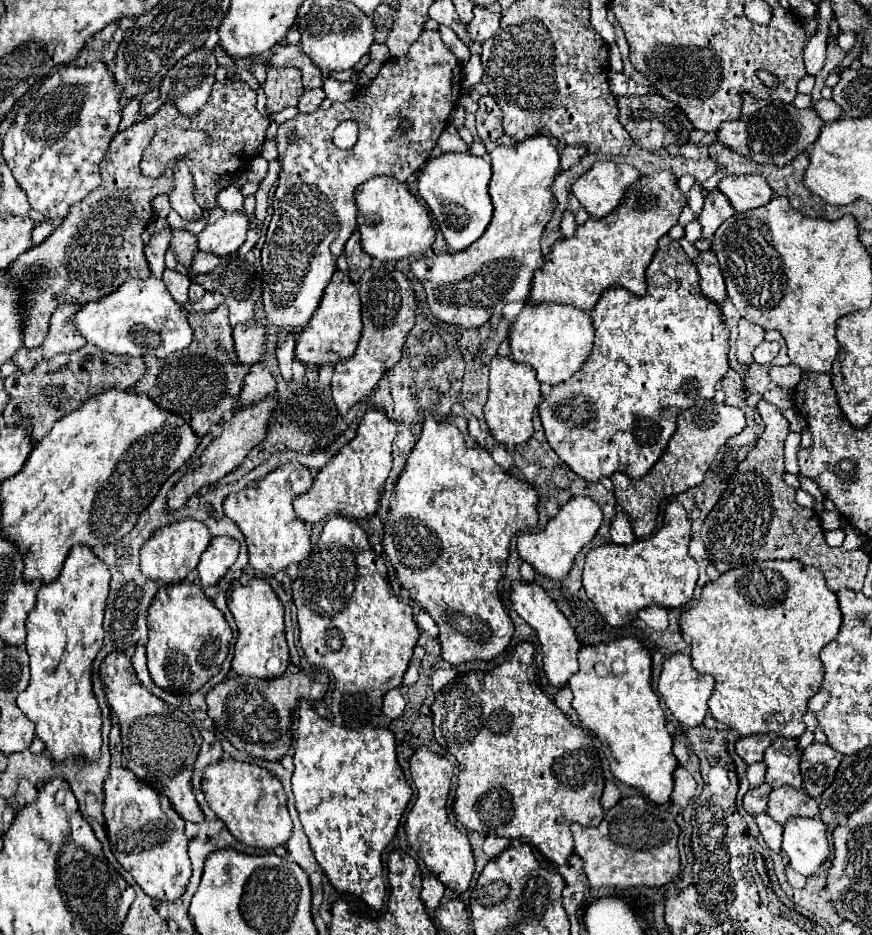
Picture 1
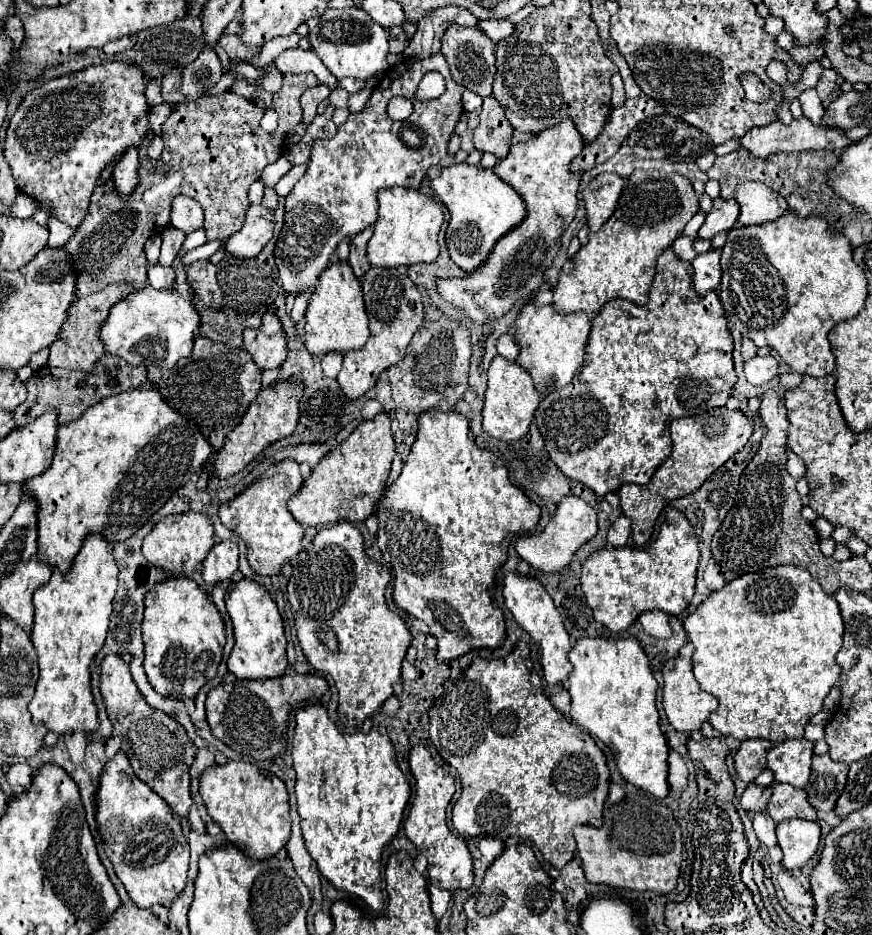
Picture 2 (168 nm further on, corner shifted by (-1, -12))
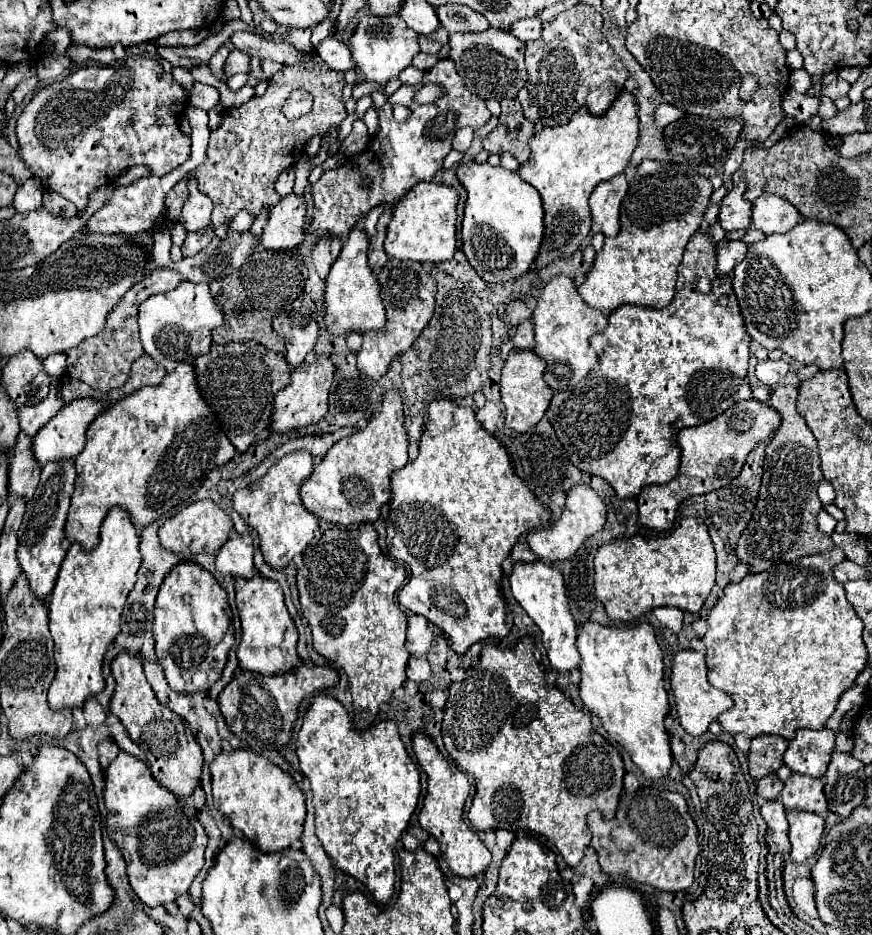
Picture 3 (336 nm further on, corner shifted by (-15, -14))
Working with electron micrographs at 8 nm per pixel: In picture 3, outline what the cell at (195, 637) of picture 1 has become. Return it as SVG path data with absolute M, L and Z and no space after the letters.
M183 561L167 573L155 599L153 637L157 659L161 661L167 683L173 691L207 691L221 677L227 653L235 641L231 607L225 589L199 563Z

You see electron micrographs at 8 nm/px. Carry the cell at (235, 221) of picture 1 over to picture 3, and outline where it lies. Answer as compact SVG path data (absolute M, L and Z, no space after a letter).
M301 195L283 197L273 209L269 223L261 235L261 245L265 249L291 249L297 247L305 237L305 215L307 203Z

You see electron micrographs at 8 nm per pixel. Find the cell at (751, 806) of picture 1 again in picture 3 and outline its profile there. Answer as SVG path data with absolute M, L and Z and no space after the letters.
M775 773L765 775L757 781L757 793L761 793L765 799L777 799L781 789L783 789L783 781Z

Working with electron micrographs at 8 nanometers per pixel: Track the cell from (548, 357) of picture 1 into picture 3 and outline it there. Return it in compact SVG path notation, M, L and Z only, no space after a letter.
M557 275L541 291L533 313L535 327L535 351L547 361L545 381L553 391L565 391L577 385L597 363L597 353L589 345L589 337L607 327L607 317L589 307L577 293L571 277Z

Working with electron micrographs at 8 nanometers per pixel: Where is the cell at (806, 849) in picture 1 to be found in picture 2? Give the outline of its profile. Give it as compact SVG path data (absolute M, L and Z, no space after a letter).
M801 819L783 821L781 825L777 825L777 839L779 847L783 849L781 865L787 871L795 871L817 855L821 841L821 827L819 823Z

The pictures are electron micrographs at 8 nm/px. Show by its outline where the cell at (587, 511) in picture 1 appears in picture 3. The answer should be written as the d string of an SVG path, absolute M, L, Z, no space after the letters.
M579 483L579 485L575 485L567 491L567 503L565 503L561 517L551 527L547 527L543 531L527 533L527 543L529 543L531 551L539 559L543 559L545 563L565 561L583 545L583 541L587 537L601 531L603 525L605 525L605 503L601 501L601 497L589 485Z

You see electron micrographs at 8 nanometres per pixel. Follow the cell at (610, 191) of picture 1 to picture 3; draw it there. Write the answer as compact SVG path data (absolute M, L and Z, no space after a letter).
M619 175L599 183L589 197L593 223L599 225L605 237L613 237L615 233L619 233L619 205L625 193L627 193L627 179L625 175Z

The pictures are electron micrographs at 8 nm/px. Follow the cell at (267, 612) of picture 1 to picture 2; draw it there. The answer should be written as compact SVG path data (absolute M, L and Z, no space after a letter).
M241 579L231 585L231 591L225 597L227 613L233 623L235 633L235 647L231 651L231 657L227 661L229 671L237 679L275 679L281 677L287 669L287 655L285 655L285 633L283 633L283 621L277 611L275 601L271 599L271 593L251 581Z

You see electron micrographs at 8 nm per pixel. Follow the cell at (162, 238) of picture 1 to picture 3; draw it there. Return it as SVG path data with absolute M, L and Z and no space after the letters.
M209 225L207 229L203 231L197 231L197 233L187 233L187 239L183 243L183 257L193 257L197 255L203 247L207 247L211 243L211 239L215 237L215 229Z

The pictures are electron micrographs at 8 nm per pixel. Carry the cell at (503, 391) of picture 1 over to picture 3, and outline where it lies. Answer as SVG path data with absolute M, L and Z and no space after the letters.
M513 349L505 359L505 365L501 371L501 399L507 411L505 425L509 429L523 433L535 427L535 423L539 423L539 419L545 415L551 403L553 391L543 381L543 371L545 371L545 361L533 349Z

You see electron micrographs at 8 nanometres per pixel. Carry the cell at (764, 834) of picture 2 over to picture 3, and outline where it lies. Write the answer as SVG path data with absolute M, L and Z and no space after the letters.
M779 799L775 801L765 801L761 805L761 817L767 821L767 825L773 831L783 831L787 833L787 819L785 819L785 809L779 803Z

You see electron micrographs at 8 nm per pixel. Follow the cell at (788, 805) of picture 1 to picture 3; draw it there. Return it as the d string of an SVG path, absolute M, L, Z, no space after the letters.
M793 773L781 791L781 803L785 809L799 809L799 811L813 811L819 815L825 815L827 811L827 799L823 793L823 781Z

